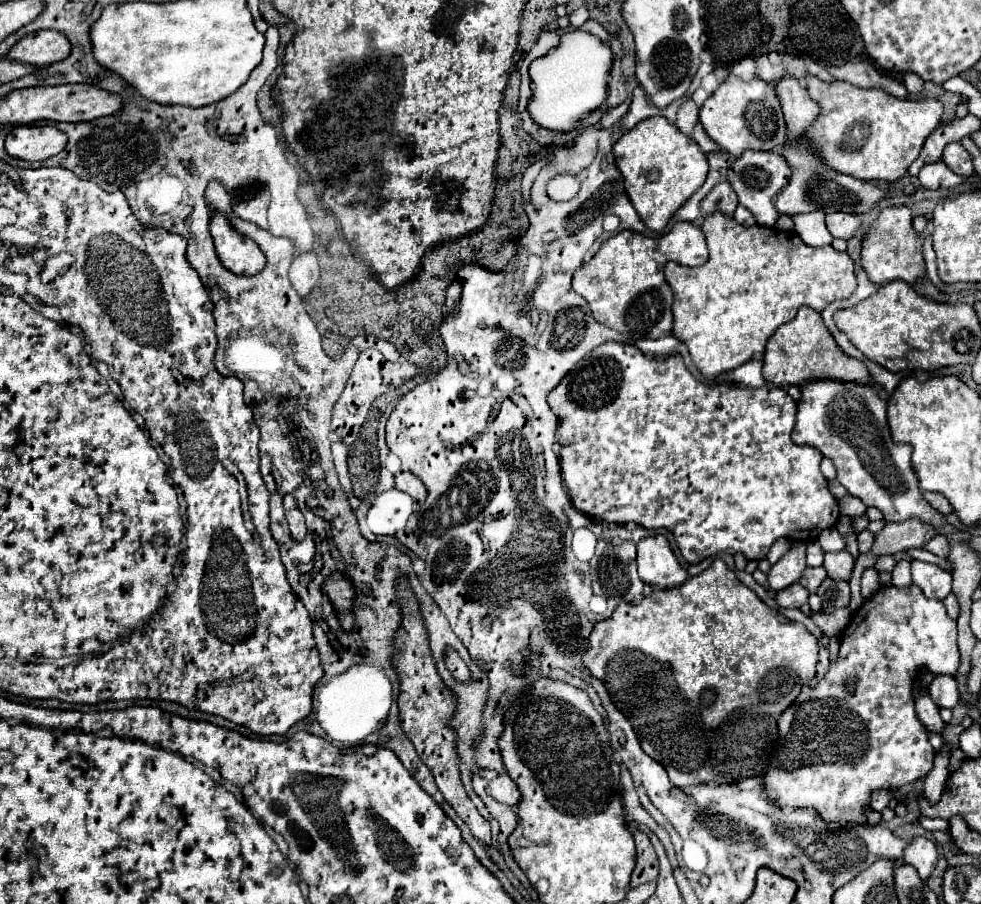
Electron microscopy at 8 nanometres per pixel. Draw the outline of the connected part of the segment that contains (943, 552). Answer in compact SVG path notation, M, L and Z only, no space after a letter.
M935 535L935 537L927 543L925 549L931 551L933 555L937 555L937 557L947 557L947 553L949 553L949 543L947 543L947 539L943 539L943 535Z

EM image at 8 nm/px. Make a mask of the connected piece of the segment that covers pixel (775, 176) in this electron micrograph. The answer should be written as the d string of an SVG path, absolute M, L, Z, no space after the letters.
M745 151L727 169L727 181L731 183L733 191L737 193L739 203L755 215L759 225L765 225L765 227L773 227L773 223L779 215L773 199L785 187L785 181L789 181L789 177L791 177L789 165L785 163L785 159L779 153L773 153L773 151Z

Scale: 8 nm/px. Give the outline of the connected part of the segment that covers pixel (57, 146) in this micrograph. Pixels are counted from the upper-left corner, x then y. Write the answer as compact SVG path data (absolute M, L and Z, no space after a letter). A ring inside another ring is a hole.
M19 125L5 139L5 151L23 161L45 161L63 151L67 137L49 125Z

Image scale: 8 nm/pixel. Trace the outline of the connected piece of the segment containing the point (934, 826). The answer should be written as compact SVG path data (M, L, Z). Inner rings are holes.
M919 817L919 825L927 831L943 831L947 833L949 829L949 823L943 821L943 819L927 819L927 817Z

